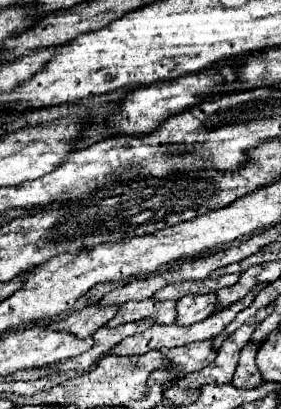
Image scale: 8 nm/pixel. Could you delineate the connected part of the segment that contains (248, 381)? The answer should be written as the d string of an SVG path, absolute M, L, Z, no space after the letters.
M245 345L245 349L241 351L241 359L239 359L239 365L237 365L233 381L231 381L235 387L253 389L259 383L263 383L261 373L259 373L259 369L255 365L255 353L257 353L257 349L259 349L259 345Z

